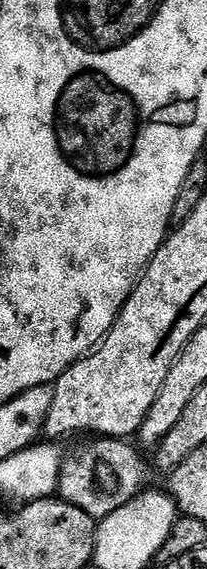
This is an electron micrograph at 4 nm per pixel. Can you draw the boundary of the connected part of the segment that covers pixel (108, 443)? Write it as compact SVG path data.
M99 436L84 442L87 443L80 450L64 457L57 494L69 504L81 508L81 512L89 512L91 518L102 520L117 512L121 504L129 504L129 500L148 489L147 462L130 446L130 441L121 438Z

